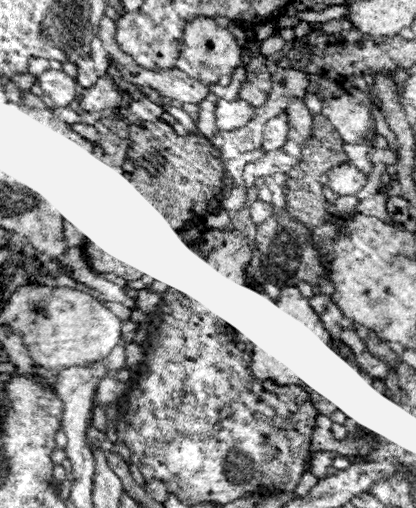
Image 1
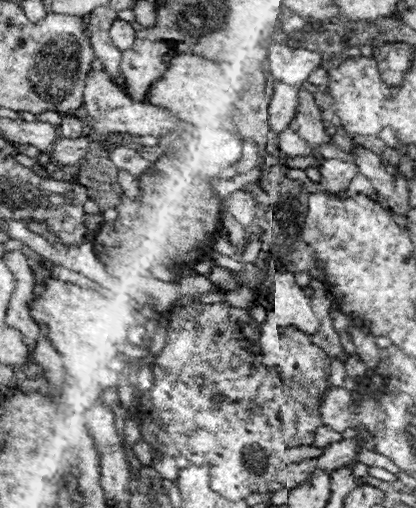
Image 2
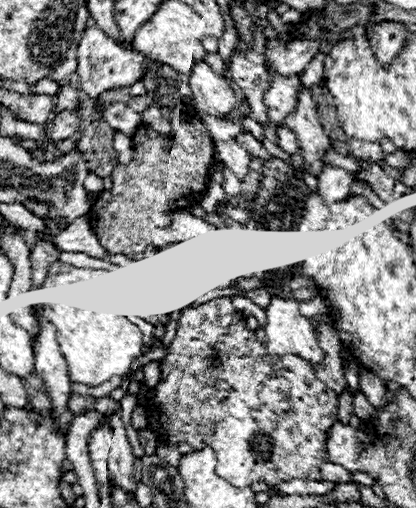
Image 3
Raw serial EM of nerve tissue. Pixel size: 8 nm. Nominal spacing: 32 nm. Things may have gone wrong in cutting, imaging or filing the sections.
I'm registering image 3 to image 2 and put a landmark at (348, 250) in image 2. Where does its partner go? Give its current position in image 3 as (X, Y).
(351, 276)

